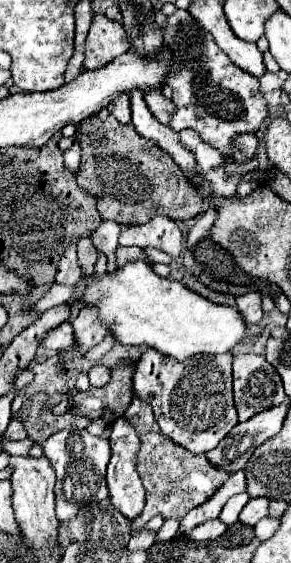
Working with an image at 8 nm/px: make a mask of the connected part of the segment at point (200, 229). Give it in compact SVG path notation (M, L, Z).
M210 207L198 221L196 221L196 225L188 231L188 249L192 249L204 235L208 235L208 229L212 227L212 223L214 223L214 217L216 217L216 213L214 213L214 209Z

